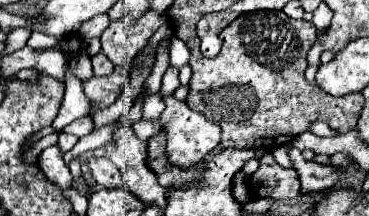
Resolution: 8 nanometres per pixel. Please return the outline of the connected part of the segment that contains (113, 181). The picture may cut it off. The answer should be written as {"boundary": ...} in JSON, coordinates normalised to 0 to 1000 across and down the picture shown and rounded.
{"boundary":[[[236,736],[230,755],[247,792],[247,819],[257,829],[257,847],[268,866],[306,875],[306,866],[333,866],[339,856],[333,810],[322,801],[322,782],[295,736]]]}

